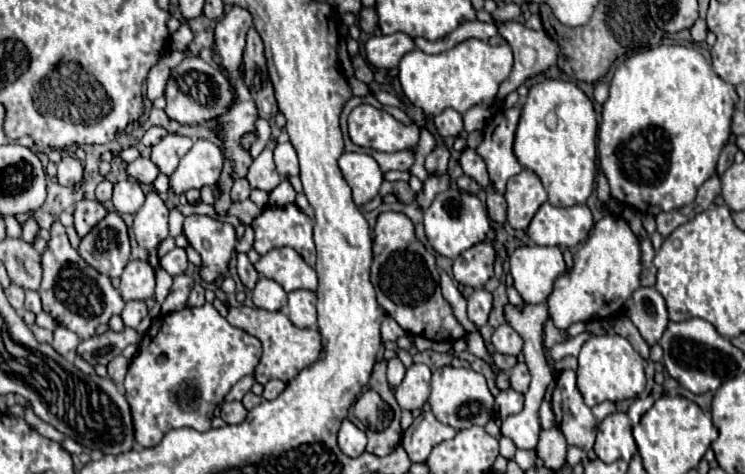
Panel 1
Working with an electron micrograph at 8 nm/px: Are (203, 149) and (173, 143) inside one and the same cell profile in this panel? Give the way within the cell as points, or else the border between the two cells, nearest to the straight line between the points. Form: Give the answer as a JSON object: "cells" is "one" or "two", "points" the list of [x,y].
{"cells":"two","points":[[169,177],[176,170],[184,154],[192,148],[193,141]]}

